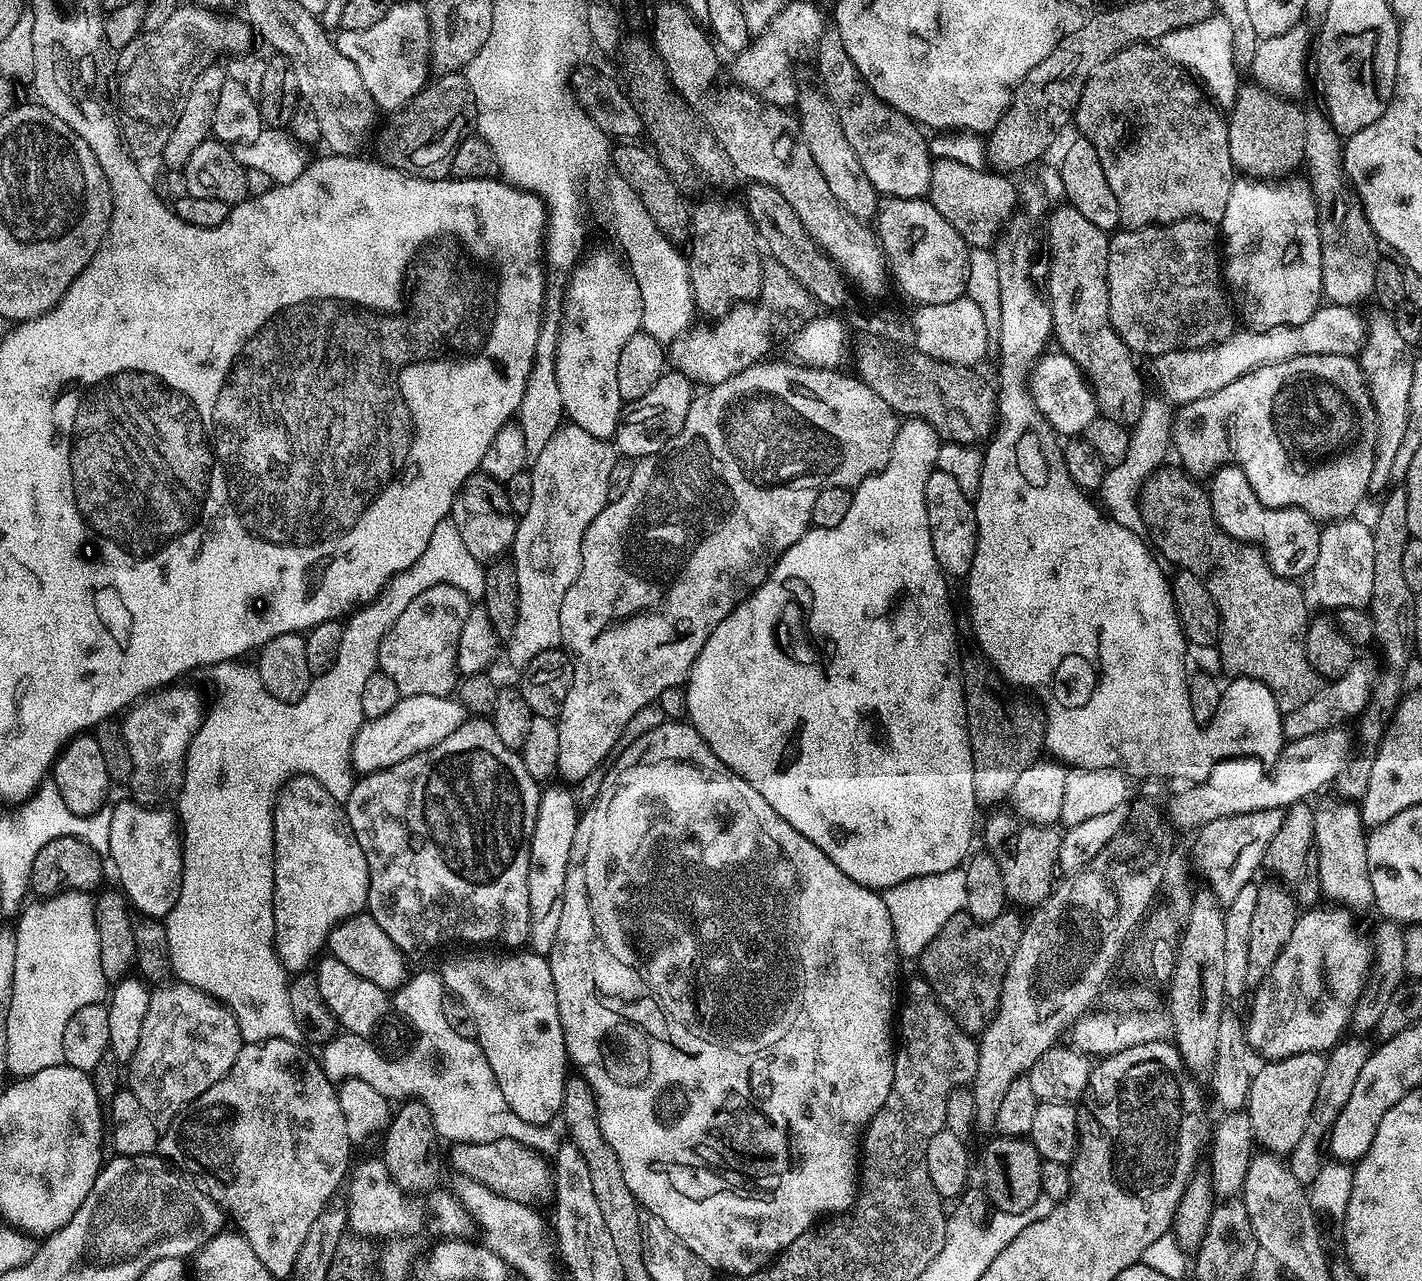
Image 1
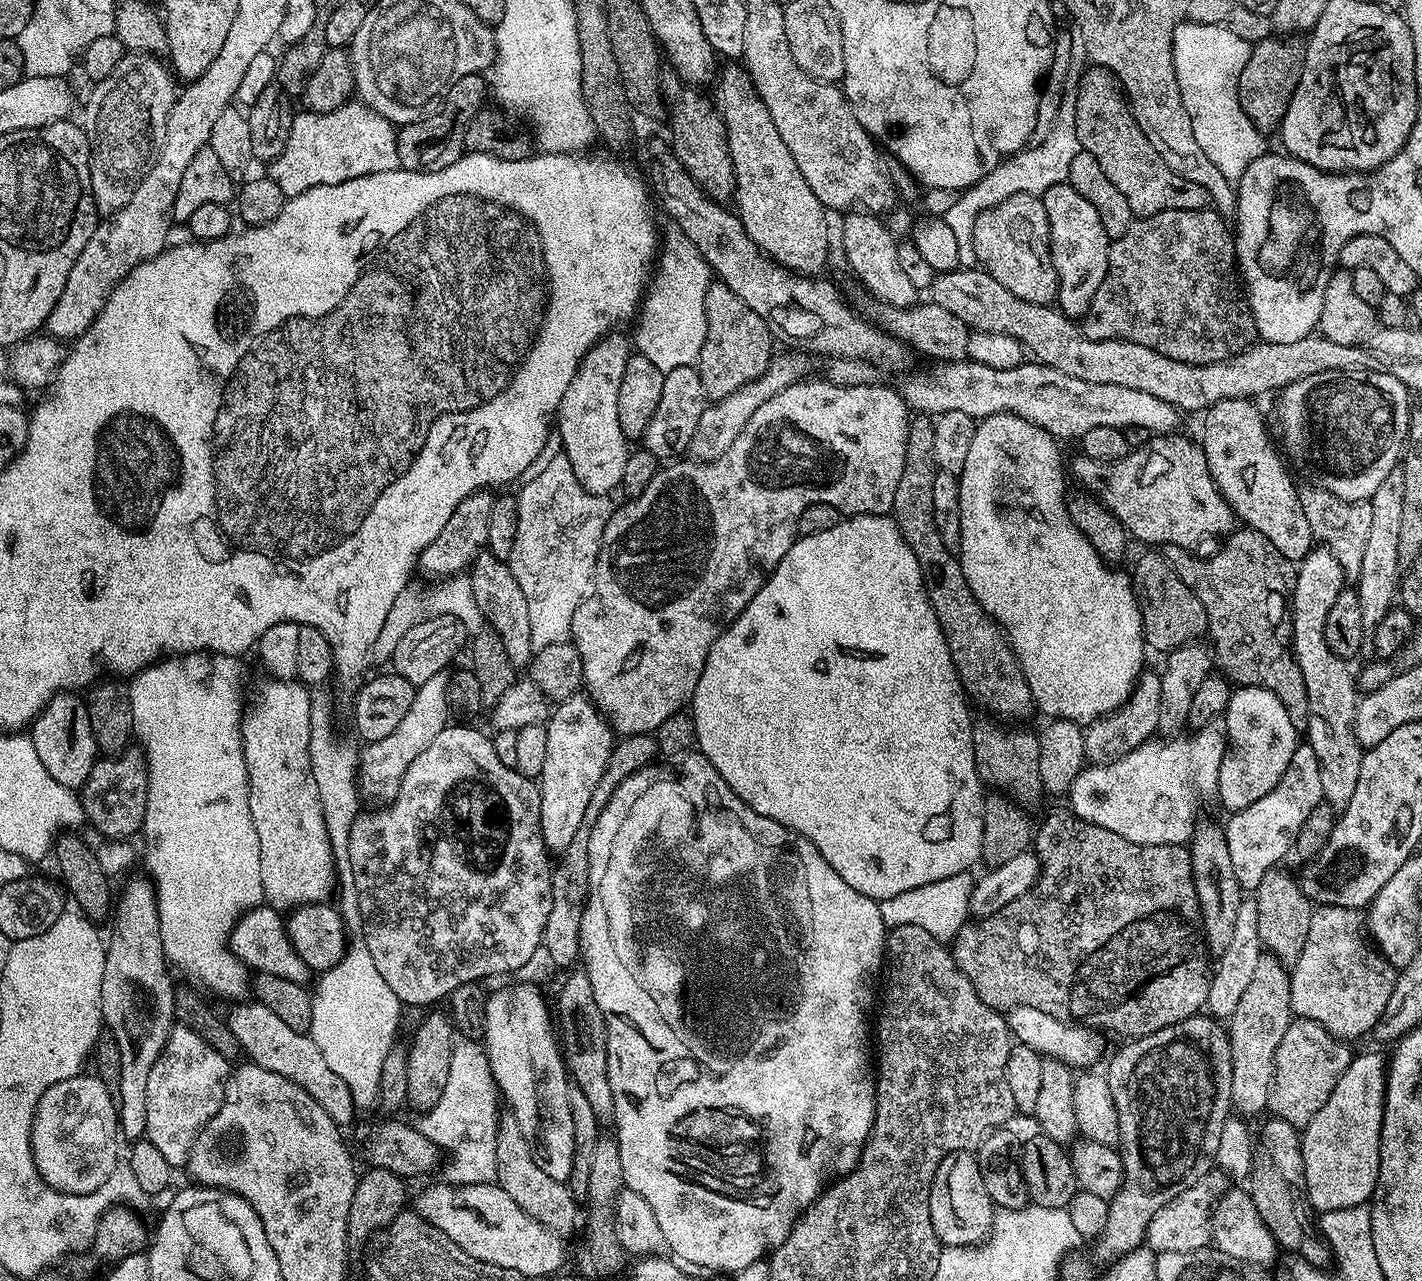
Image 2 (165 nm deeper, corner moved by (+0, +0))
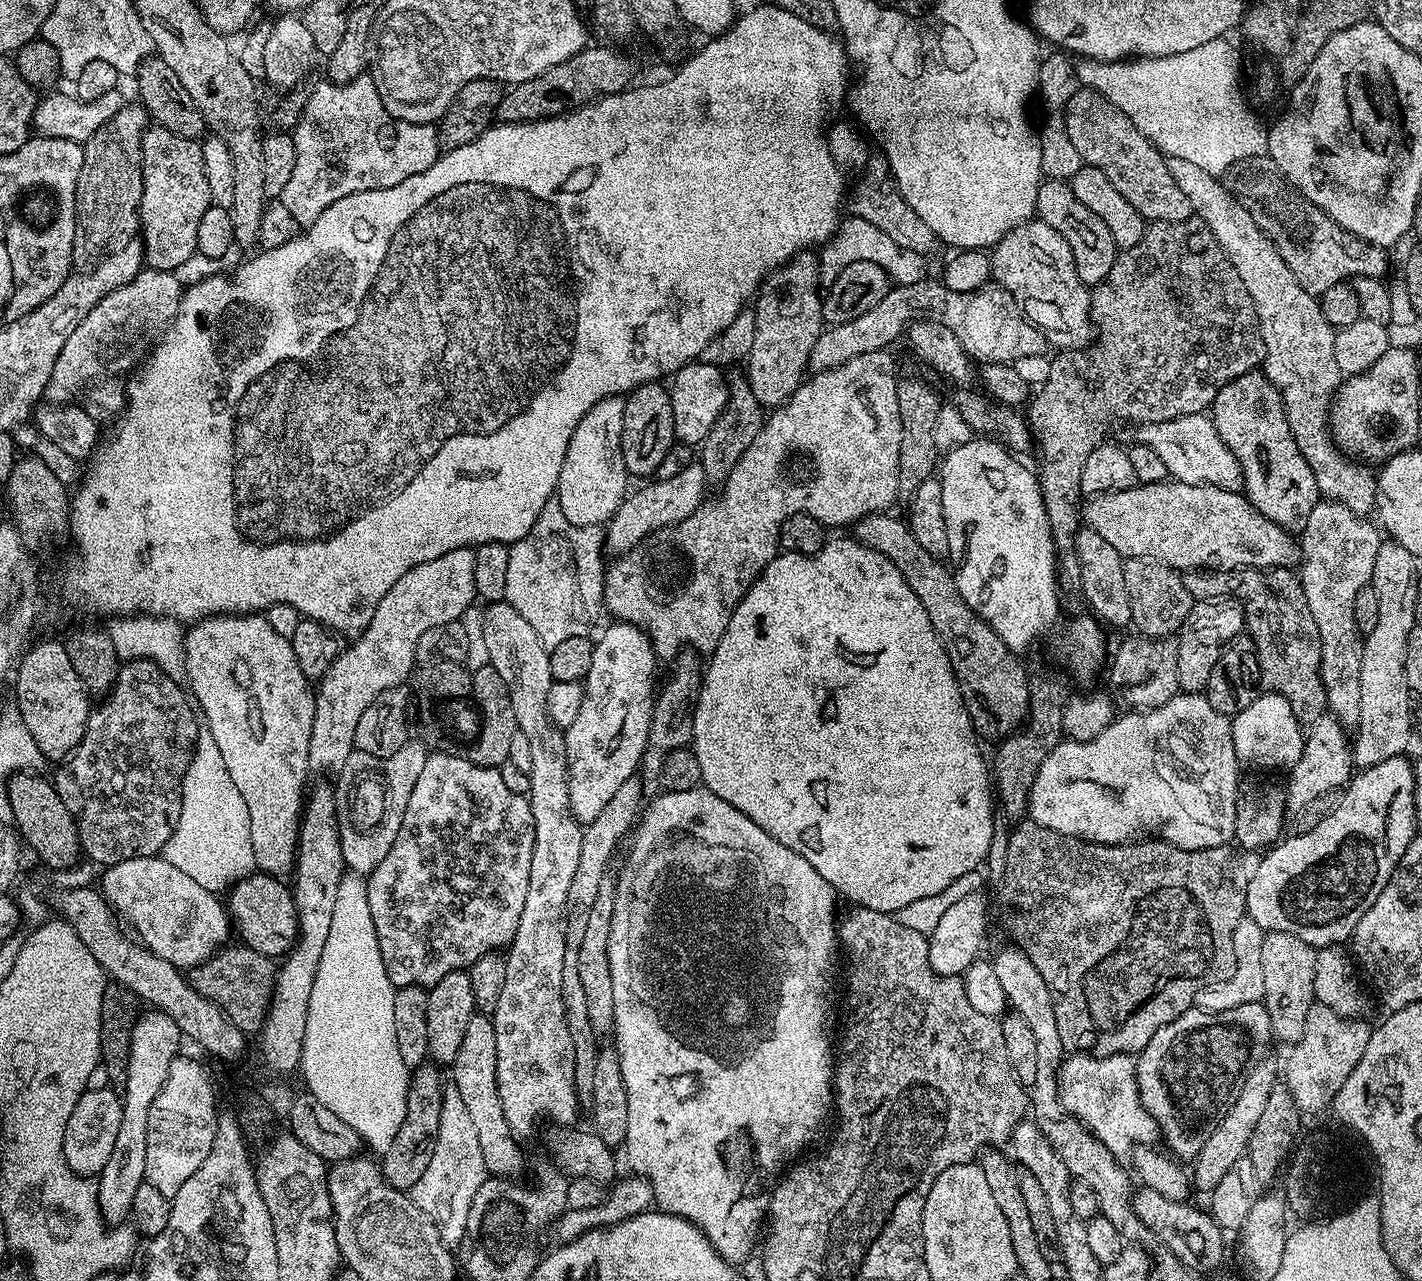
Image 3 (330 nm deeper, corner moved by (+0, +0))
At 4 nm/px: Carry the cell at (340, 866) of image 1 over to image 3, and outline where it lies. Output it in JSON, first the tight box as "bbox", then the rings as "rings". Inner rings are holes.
{"bbox":[182,615,316,877],"rings":[[[267,615],[209,616],[206,620],[195,621],[189,628],[192,629],[189,632],[187,629],[182,636],[182,672],[188,675],[186,688],[198,705],[199,715],[208,719],[206,731],[214,738],[222,754],[222,762],[226,762],[226,770],[230,770],[230,779],[234,786],[238,786],[242,802],[246,802],[246,814],[250,814],[250,846],[254,846],[256,868],[270,876],[287,877],[287,872],[289,875],[293,871],[296,862],[296,839],[300,836],[306,785],[310,777],[310,734],[316,713],[313,685],[302,674],[294,658],[291,640],[270,630]]]}

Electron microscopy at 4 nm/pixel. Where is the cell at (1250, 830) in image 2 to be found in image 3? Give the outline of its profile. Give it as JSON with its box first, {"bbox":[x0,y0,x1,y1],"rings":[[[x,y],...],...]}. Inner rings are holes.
{"bbox":[1286,714,1354,814],"rings":[[[1331,714],[1318,718],[1318,722],[1307,729],[1302,758],[1298,758],[1298,762],[1290,770],[1289,776],[1292,777],[1286,783],[1287,811],[1297,814],[1328,791],[1343,789],[1353,775],[1354,761],[1349,733]]]}

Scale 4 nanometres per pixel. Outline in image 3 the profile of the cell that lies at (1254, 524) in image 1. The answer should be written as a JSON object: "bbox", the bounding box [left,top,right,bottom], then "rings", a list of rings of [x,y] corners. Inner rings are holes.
{"bbox":[1210,370,1322,534],"rings":[[[1253,370],[1231,380],[1214,398],[1210,409],[1210,419],[1218,430],[1218,438],[1238,458],[1240,469],[1244,471],[1243,495],[1270,522],[1285,528],[1289,534],[1303,532],[1310,510],[1322,499],[1318,482],[1314,482],[1314,472],[1302,458],[1294,434],[1286,422],[1286,410],[1280,391],[1268,381],[1263,371]]]}

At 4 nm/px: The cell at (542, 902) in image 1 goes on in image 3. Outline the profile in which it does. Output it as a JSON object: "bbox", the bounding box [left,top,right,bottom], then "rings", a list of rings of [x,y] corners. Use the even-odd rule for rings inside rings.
{"bbox":[564,622,656,825],"rings":[[[612,622],[600,641],[593,643],[590,670],[582,681],[582,710],[564,732],[570,810],[581,825],[594,822],[622,782],[637,775],[648,745],[656,667],[656,652],[647,632],[632,624]]]}

